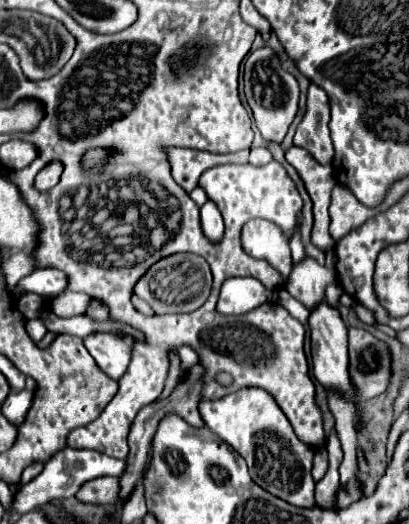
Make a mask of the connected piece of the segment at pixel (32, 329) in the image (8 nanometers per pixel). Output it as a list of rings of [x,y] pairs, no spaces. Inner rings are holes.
[[[41,318],[27,320],[25,328],[27,328],[27,334],[31,336],[31,340],[33,340],[33,342],[39,342],[39,340],[47,334],[47,328],[45,328],[45,324],[43,324],[43,320],[41,320]]]

